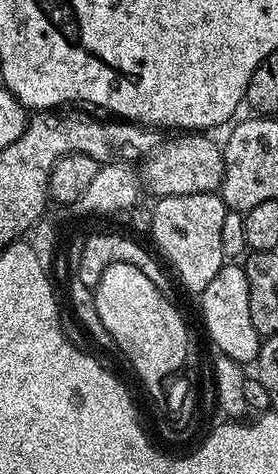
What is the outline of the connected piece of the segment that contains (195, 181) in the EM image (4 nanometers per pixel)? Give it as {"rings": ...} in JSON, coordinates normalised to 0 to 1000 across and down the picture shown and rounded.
{"rings":[[[637,283],[626,295],[597,293],[500,354],[500,388],[550,411],[640,414],[644,409],[730,409],[781,405],[809,378],[809,323],[799,306],[748,295],[737,283]]]}

